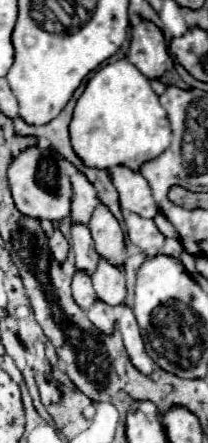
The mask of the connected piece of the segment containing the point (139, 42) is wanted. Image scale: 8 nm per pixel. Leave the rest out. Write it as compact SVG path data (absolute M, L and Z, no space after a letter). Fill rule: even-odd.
M141 21L133 27L127 59L149 79L159 79L165 73L170 55L163 33L155 23Z

